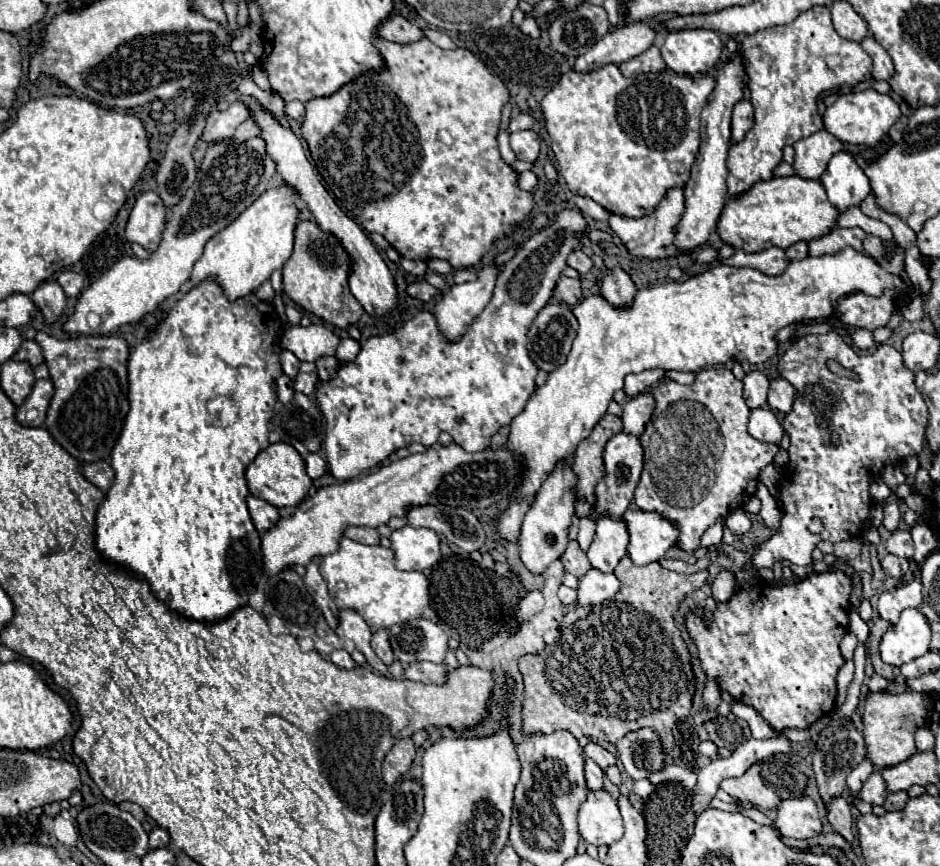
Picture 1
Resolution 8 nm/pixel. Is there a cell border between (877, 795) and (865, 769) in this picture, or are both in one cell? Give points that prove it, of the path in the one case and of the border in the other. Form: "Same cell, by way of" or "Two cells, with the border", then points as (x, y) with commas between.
Two cells, with the border (860, 801), (858, 797), (859, 790), (863, 787), (863, 784), (869, 779), (869, 776), (871, 776), (871, 774), (873, 774), (873, 772), (877, 770)

